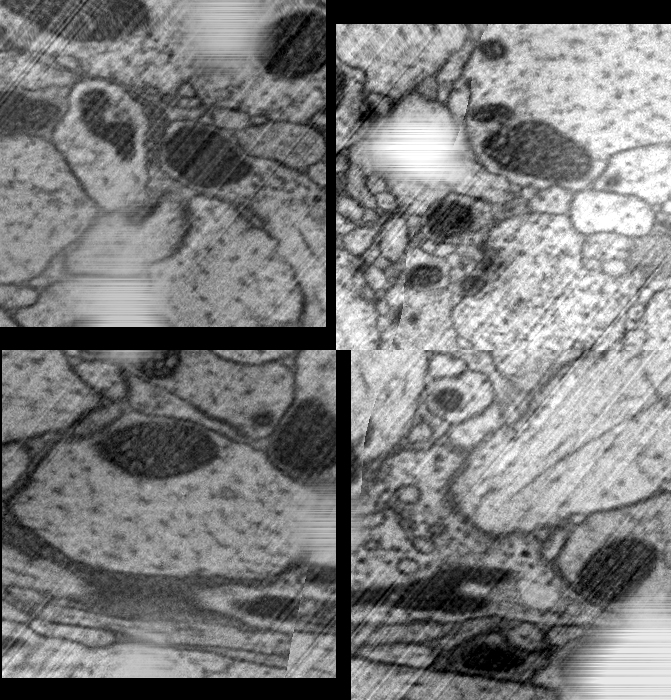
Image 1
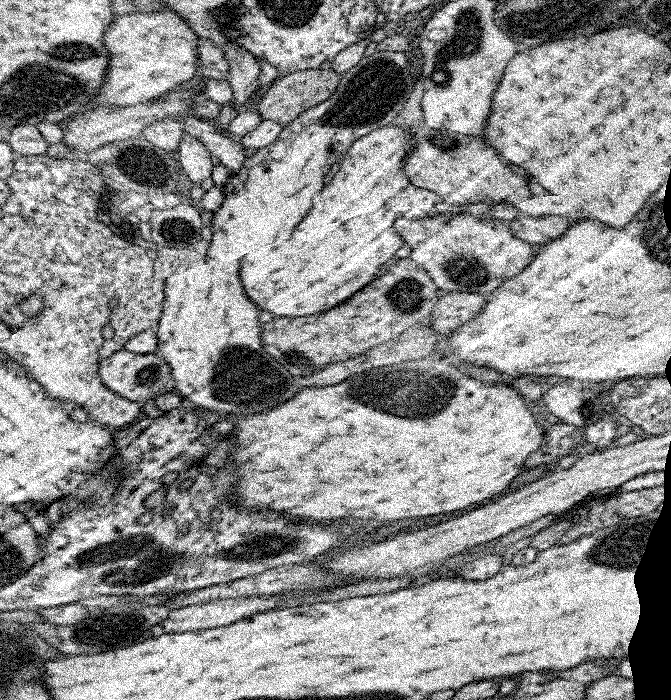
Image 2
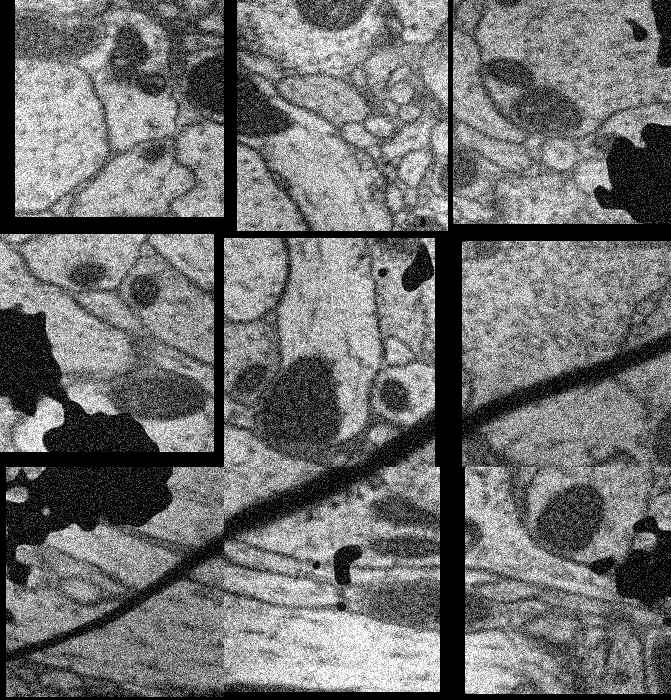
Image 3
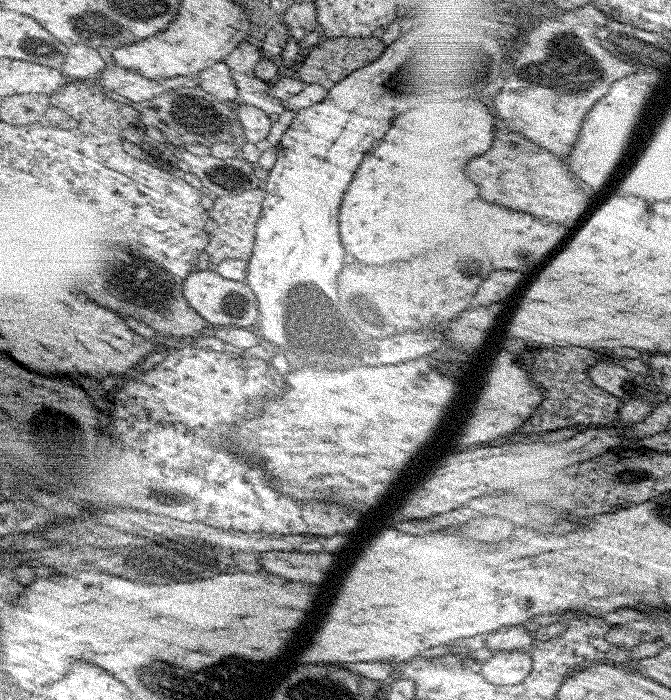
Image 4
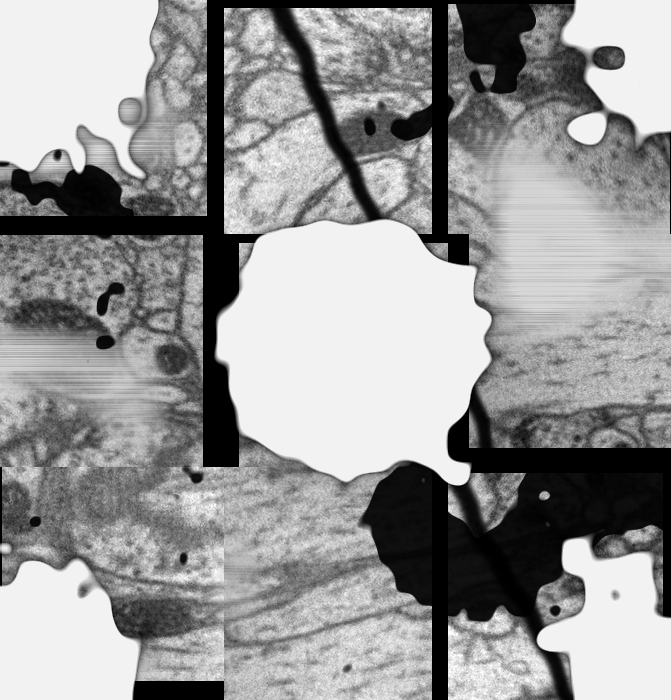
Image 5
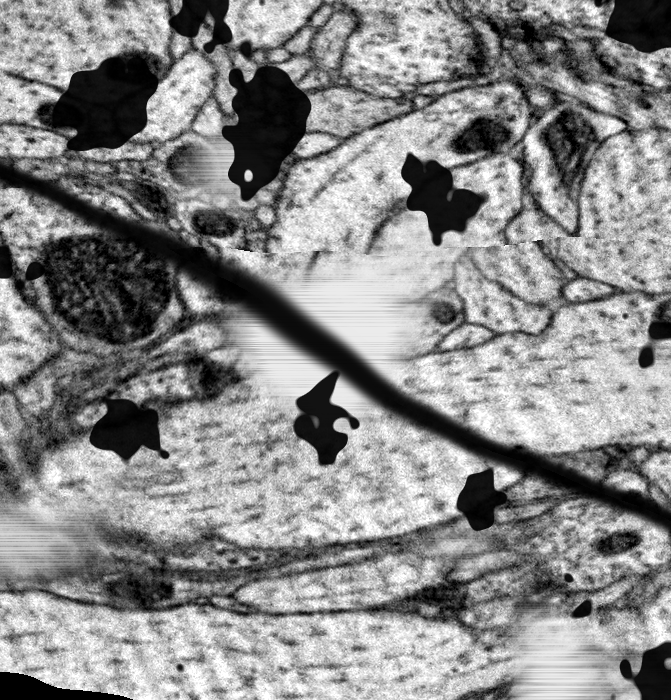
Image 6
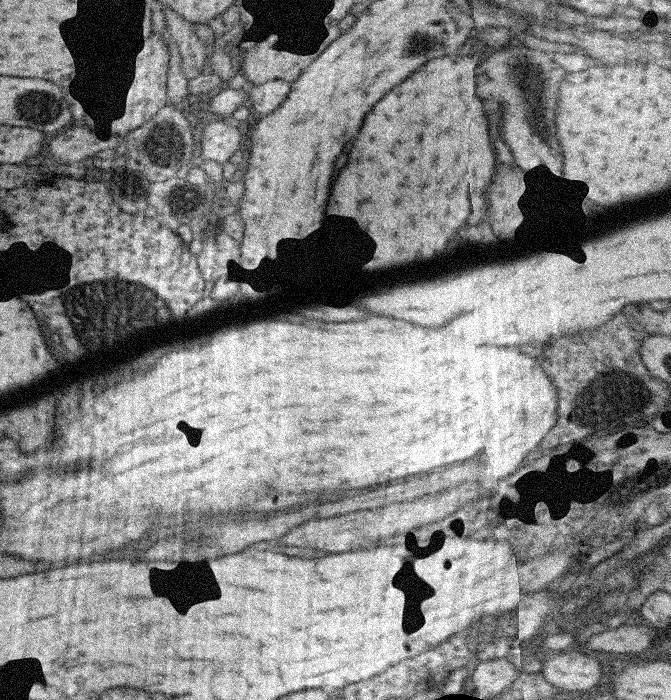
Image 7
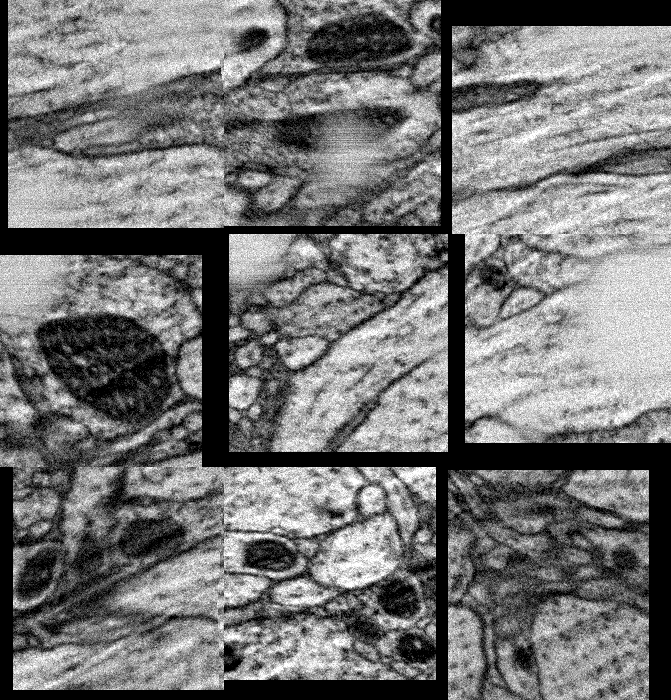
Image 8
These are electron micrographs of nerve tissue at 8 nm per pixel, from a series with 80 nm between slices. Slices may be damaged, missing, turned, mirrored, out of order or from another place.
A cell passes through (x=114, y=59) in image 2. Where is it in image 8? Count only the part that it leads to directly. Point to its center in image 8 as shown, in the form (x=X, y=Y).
(x=357, y=556)

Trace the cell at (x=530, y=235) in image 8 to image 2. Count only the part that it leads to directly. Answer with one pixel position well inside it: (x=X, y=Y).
(x=459, y=171)

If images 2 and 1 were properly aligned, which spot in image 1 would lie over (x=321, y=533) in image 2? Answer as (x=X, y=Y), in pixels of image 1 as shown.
(x=245, y=599)

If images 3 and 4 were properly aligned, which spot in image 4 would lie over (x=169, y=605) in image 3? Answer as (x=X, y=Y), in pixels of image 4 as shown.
(x=386, y=558)

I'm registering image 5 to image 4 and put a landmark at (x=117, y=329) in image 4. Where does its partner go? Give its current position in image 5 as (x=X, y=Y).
(x=52, y=403)

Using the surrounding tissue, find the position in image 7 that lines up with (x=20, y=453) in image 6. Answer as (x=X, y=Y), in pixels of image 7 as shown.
(x=75, y=429)

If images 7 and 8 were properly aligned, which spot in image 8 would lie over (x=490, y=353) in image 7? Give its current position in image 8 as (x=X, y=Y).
(x=500, y=423)

